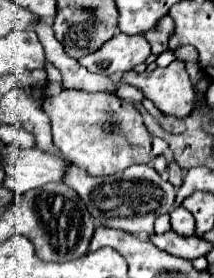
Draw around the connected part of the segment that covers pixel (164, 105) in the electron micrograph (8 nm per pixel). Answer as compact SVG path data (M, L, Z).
M182 59L172 61L168 67L156 67L150 73L126 71L120 75L120 81L142 89L164 115L182 119L194 109L196 93Z

